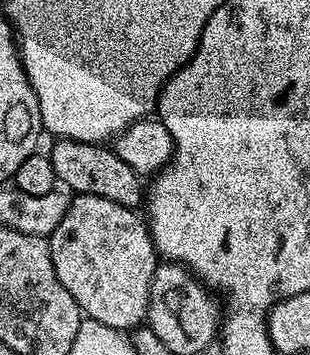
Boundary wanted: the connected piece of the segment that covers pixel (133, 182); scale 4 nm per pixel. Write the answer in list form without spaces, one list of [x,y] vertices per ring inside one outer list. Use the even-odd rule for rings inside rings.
[[[56,139],[51,142],[52,166],[57,182],[65,190],[79,195],[102,195],[102,199],[110,199],[114,203],[122,203],[122,207],[139,210],[146,197],[145,182],[130,167],[130,163],[118,159],[115,148],[101,143],[78,143],[74,139]]]

